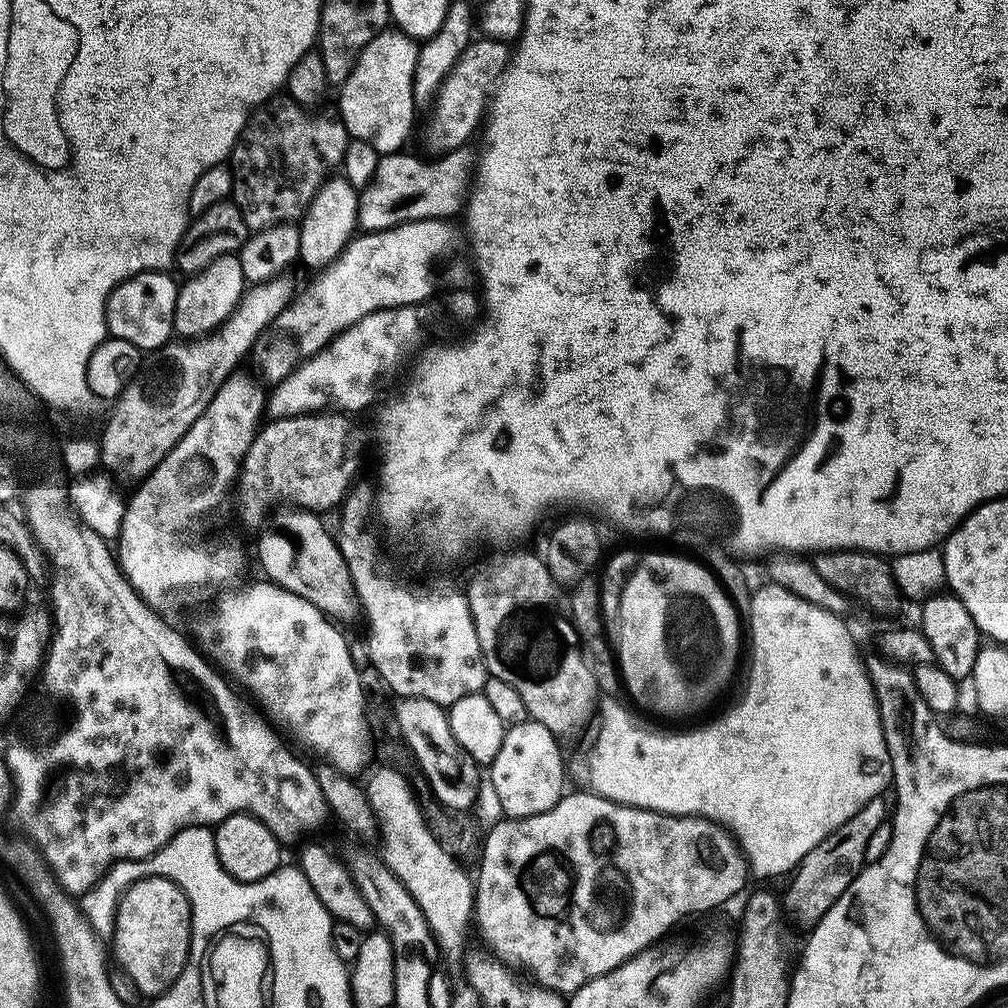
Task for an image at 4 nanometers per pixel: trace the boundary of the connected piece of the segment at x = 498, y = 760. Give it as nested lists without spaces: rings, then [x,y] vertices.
[[[531,718],[521,719],[505,731],[502,750],[498,750],[490,765],[492,792],[505,817],[537,816],[553,808],[565,795],[564,756],[560,753],[560,744],[554,733]]]

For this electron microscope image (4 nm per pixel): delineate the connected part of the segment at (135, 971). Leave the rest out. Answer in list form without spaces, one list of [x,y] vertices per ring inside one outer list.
[[[164,876],[137,878],[116,905],[110,943],[116,947],[120,968],[148,998],[155,998],[182,974],[192,945],[192,907],[186,894]]]

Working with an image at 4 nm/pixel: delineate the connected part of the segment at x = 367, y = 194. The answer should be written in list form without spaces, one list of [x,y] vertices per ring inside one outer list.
[[[408,150],[381,155],[374,178],[358,192],[356,223],[359,231],[385,231],[408,221],[437,219],[458,212],[464,194],[462,186],[470,176],[470,164],[464,161],[463,154],[460,150],[450,151],[433,159],[436,160],[433,164],[411,156]]]

